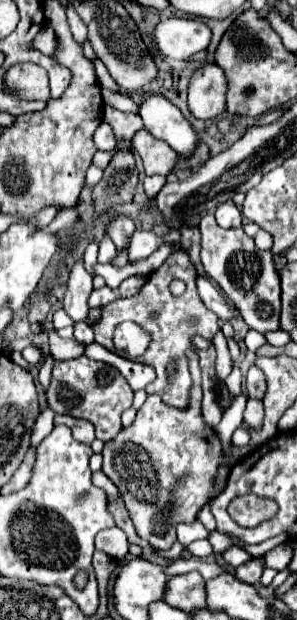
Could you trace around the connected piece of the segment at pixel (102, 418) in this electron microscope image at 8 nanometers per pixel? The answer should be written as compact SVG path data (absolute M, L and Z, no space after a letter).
M77 357L55 363L51 373L51 387L47 391L47 401L55 413L67 413L91 421L99 439L113 439L123 429L121 413L131 407L133 391L127 379L111 365L87 357Z

